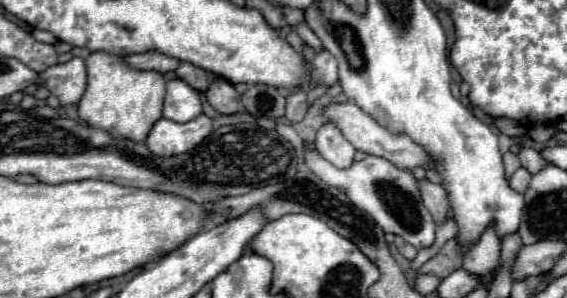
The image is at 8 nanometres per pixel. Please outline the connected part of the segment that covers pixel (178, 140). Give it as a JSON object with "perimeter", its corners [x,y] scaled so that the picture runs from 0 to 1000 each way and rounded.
{"perimeter":[[[351,386],[333,413],[280,399],[263,440],[256,487],[277,527],[305,527],[347,493],[372,440],[376,406],[365,386]]]}

